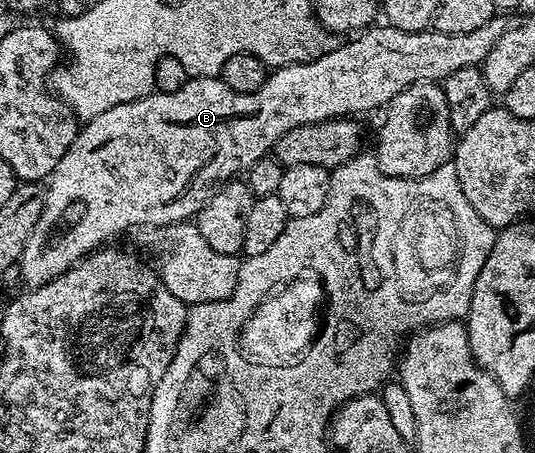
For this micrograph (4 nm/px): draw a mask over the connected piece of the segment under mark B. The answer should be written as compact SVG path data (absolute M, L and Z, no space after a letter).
M496 16L488 20L488 24L476 28L476 32L463 34L441 34L433 28L409 34L389 24L374 24L346 40L351 42L335 45L334 49L319 54L310 62L277 67L267 73L264 84L256 88L254 94L232 92L218 76L190 76L184 88L176 88L176 92L151 92L131 102L116 104L116 108L108 108L108 112L100 112L100 116L89 119L79 129L72 148L64 152L64 160L56 164L48 179L44 212L40 212L40 220L36 220L36 228L32 228L32 236L28 236L20 259L25 285L33 288L48 284L87 254L128 233L130 226L165 228L171 225L172 217L166 209L206 177L210 167L216 182L225 184L235 176L245 175L256 160L267 157L276 140L280 140L284 132L292 132L292 128L326 122L329 118L359 116L365 110L385 107L412 84L445 80L460 68L478 66L488 52L492 52L496 40L504 36L508 22L502 18L505 17Z

